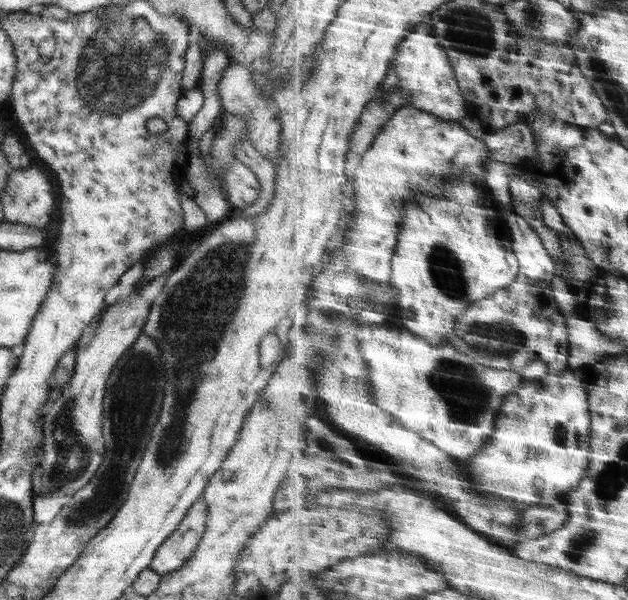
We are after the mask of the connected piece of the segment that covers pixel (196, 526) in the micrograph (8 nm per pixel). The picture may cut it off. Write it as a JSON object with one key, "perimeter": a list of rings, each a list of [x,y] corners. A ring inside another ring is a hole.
{"perimeter":[[[202,498],[194,502],[178,528],[158,546],[149,568],[166,576],[184,566],[204,534],[208,513]]]}

